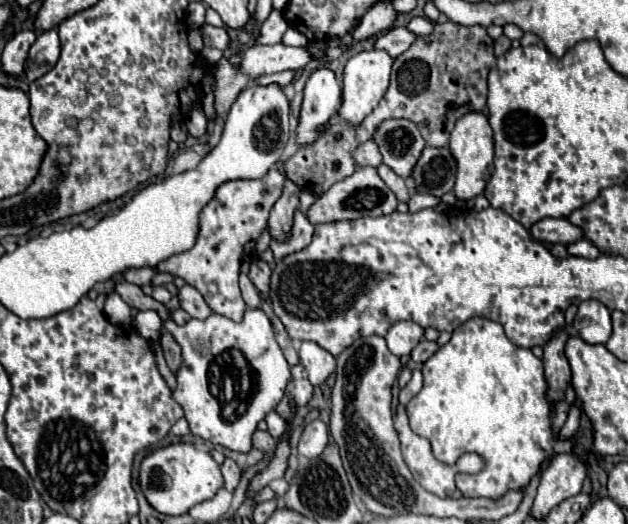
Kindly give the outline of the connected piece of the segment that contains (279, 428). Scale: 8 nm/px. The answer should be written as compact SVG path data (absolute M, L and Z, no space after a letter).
M270 411L270 413L266 415L266 423L268 423L268 433L270 433L274 439L278 439L278 437L286 431L286 421L284 421L276 411Z

